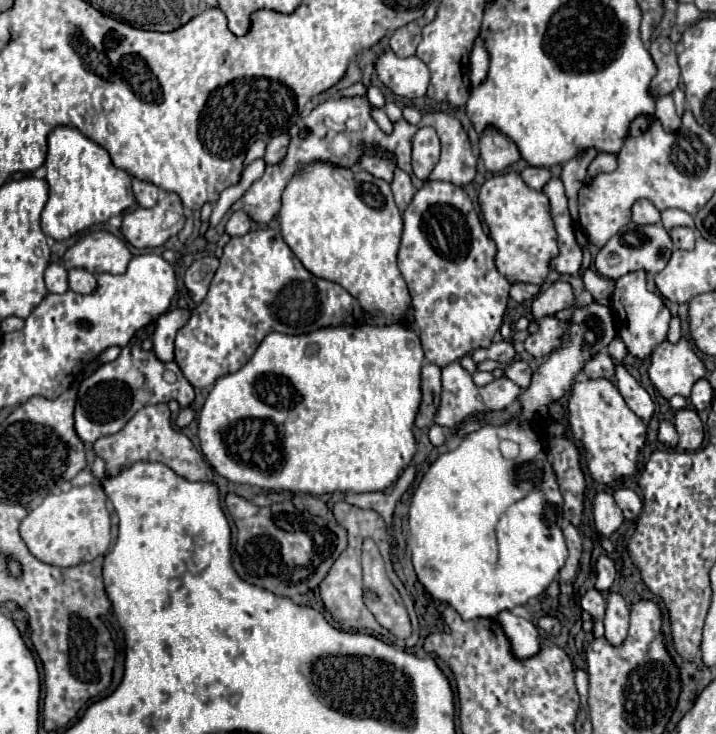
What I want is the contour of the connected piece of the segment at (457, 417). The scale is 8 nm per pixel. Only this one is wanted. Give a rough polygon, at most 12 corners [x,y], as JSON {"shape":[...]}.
{"shape":[[459,362],[443,370],[435,424],[503,410],[521,388],[509,378],[477,386]]}

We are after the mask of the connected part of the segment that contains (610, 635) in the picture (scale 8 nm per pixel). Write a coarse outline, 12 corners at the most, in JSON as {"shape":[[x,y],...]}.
{"shape":[[615,590],[607,592],[605,638],[621,644],[629,628],[629,606]]}

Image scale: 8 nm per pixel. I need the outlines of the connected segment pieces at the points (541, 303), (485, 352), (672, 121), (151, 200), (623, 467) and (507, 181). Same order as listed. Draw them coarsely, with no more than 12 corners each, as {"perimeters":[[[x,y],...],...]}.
{"perimeters":[[[557,280],[533,300],[535,320],[573,304],[571,284]],[[501,340],[473,352],[475,362],[511,362],[515,348]],[[669,94],[657,100],[653,118],[667,132],[681,126],[673,98]],[[133,178],[139,206],[155,206],[161,190],[155,184]],[[607,378],[571,386],[569,428],[593,480],[633,476],[645,422]],[[519,172],[479,206],[509,284],[543,284],[559,254],[551,206]]]}

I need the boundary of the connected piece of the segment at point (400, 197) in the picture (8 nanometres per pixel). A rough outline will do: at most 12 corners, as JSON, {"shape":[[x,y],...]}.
{"shape":[[395,168],[391,190],[403,212],[415,188],[401,168]]}

